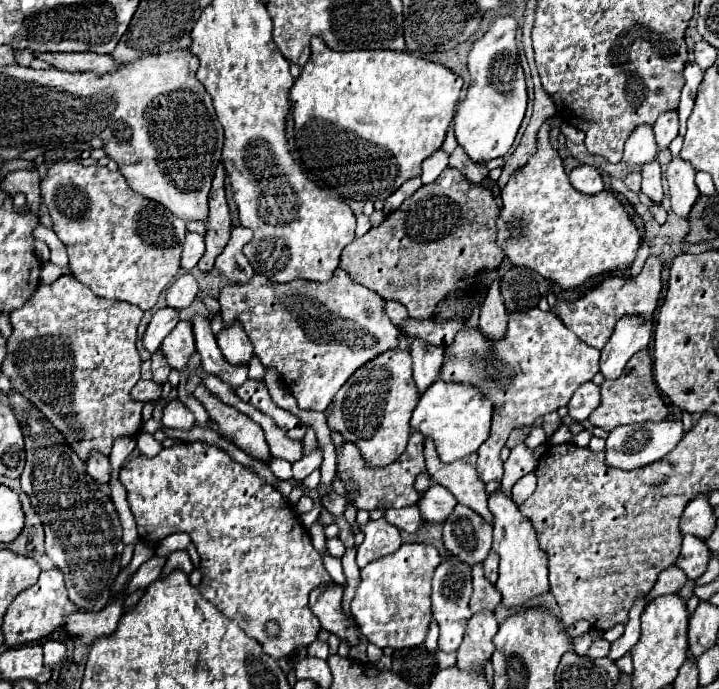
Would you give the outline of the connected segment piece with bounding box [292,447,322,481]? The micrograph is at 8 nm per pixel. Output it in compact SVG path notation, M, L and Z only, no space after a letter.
M318 447L314 453L304 455L300 461L292 463L293 478L303 481L303 477L306 477L306 475L303 476L303 474L312 473L316 467L320 467L320 463L322 463L322 453L320 453L320 447Z

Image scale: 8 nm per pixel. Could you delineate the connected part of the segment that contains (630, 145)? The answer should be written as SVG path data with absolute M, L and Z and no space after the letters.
M646 123L638 125L624 145L622 163L636 167L636 165L644 165L644 163L656 159L656 155L658 155L658 145L654 143L652 125L646 125Z

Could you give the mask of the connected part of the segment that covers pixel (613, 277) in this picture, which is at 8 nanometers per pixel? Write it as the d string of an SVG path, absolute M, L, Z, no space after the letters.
M650 255L640 271L640 275L632 278L627 273L610 274L604 277L602 283L598 283L594 289L590 289L582 299L578 301L558 301L558 317L562 323L572 329L580 341L584 341L590 347L602 349L606 341L610 339L616 321L626 313L638 313L644 317L650 317L658 305L660 289L662 289L662 259L660 255Z

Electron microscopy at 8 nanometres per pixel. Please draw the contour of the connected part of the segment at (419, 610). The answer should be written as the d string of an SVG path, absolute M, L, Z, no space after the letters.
M402 543L396 553L378 559L360 571L362 583L352 599L350 609L354 621L360 625L362 635L370 643L392 649L415 647L423 643L432 618L431 581L438 563L440 555L432 545Z

